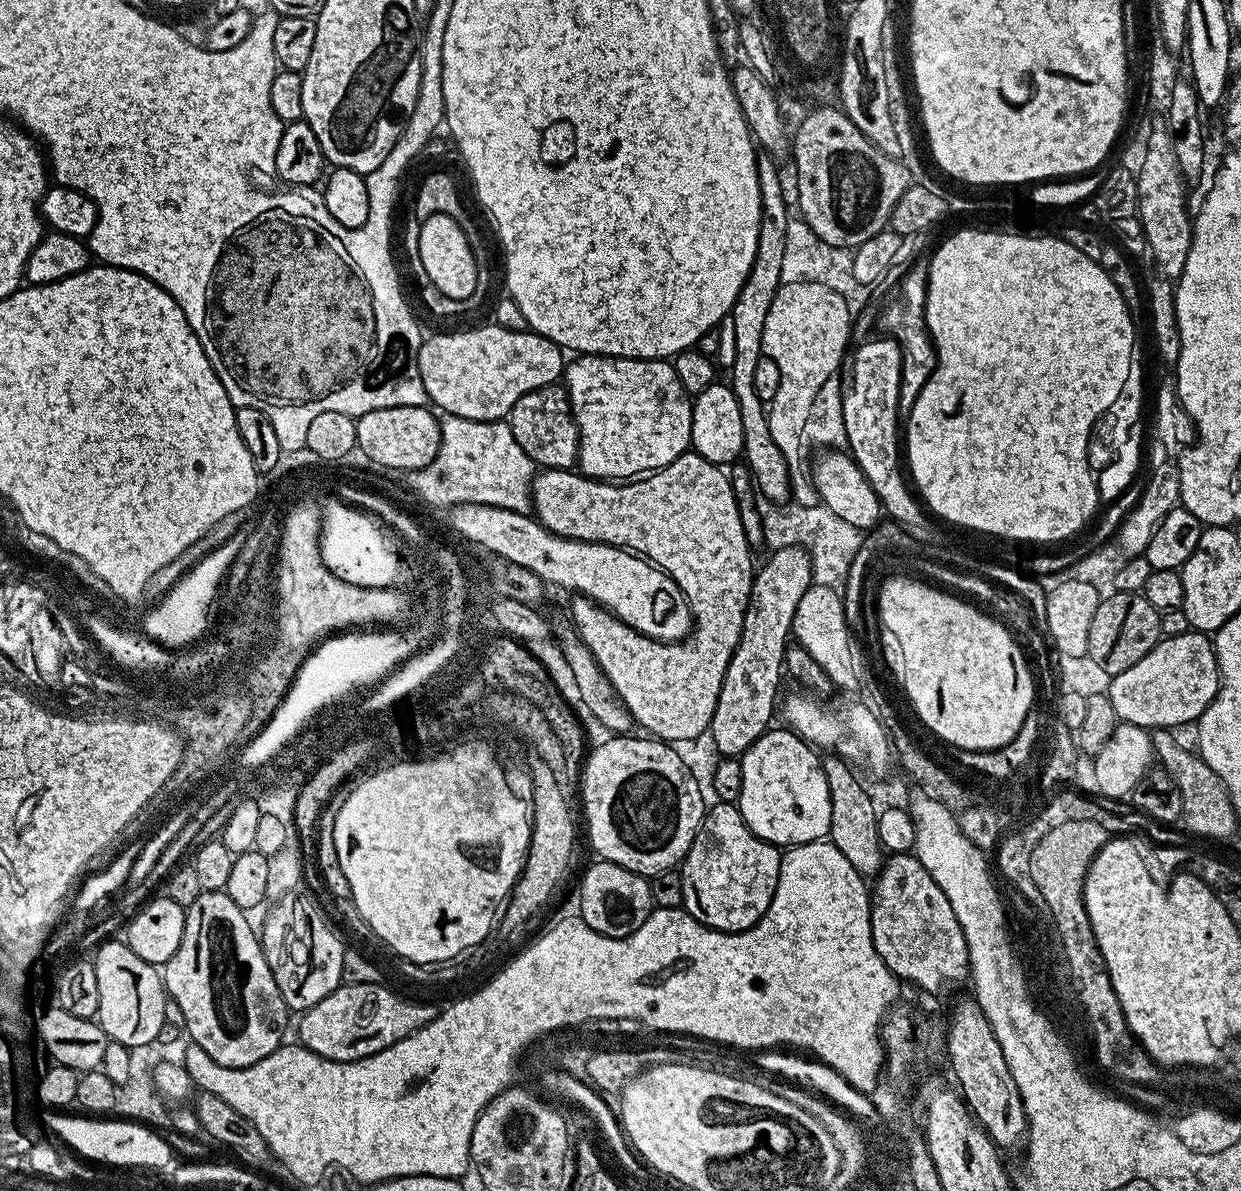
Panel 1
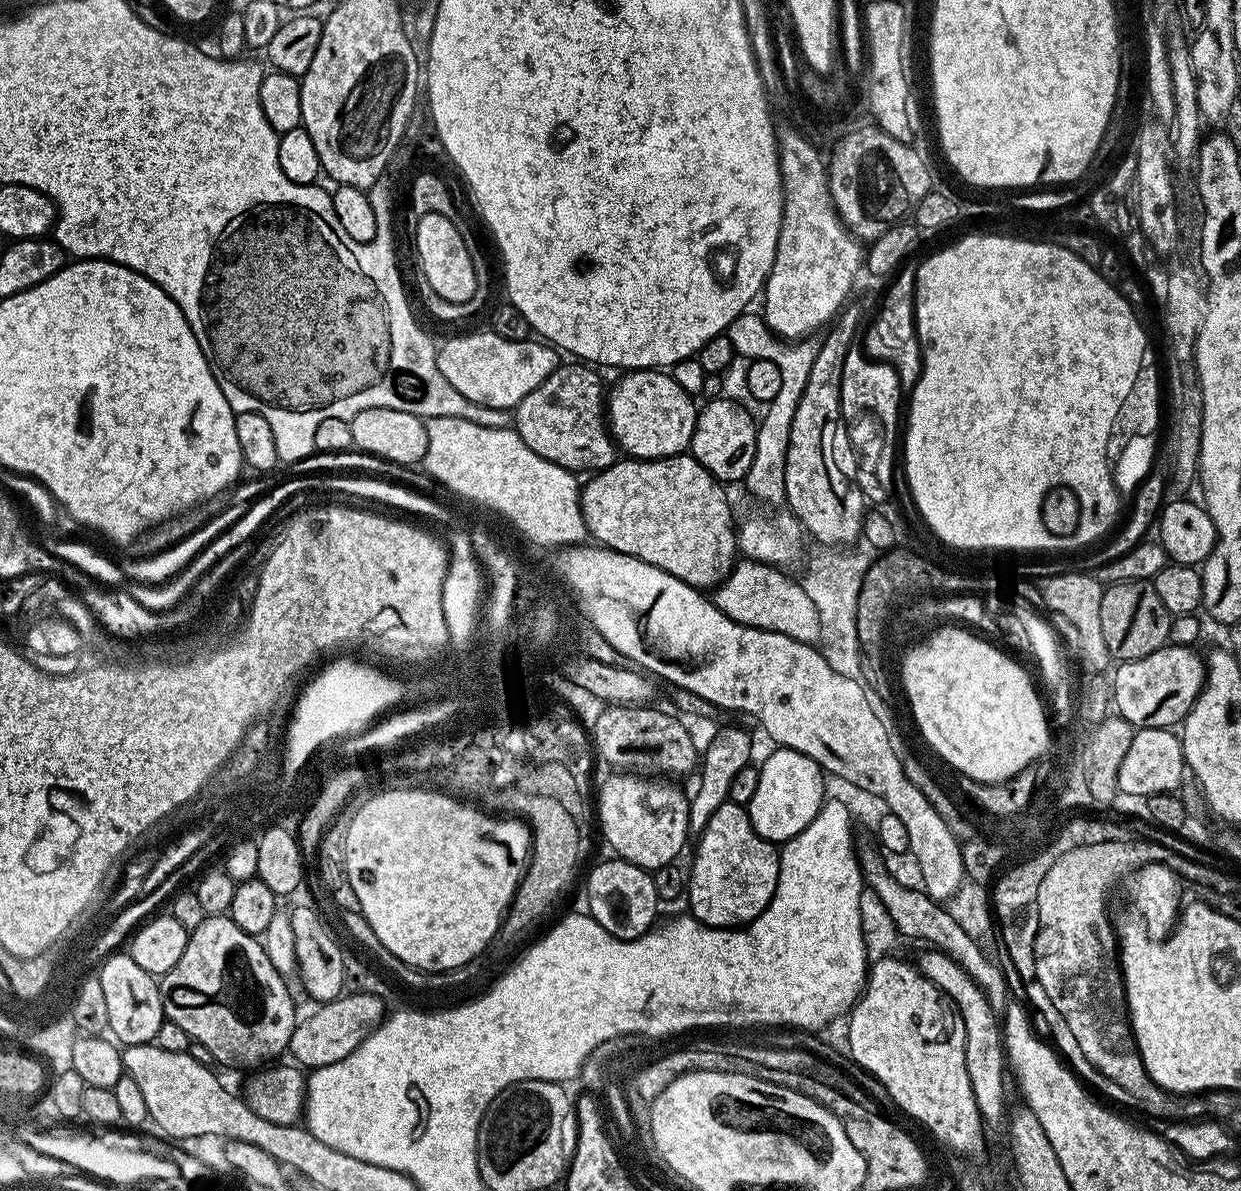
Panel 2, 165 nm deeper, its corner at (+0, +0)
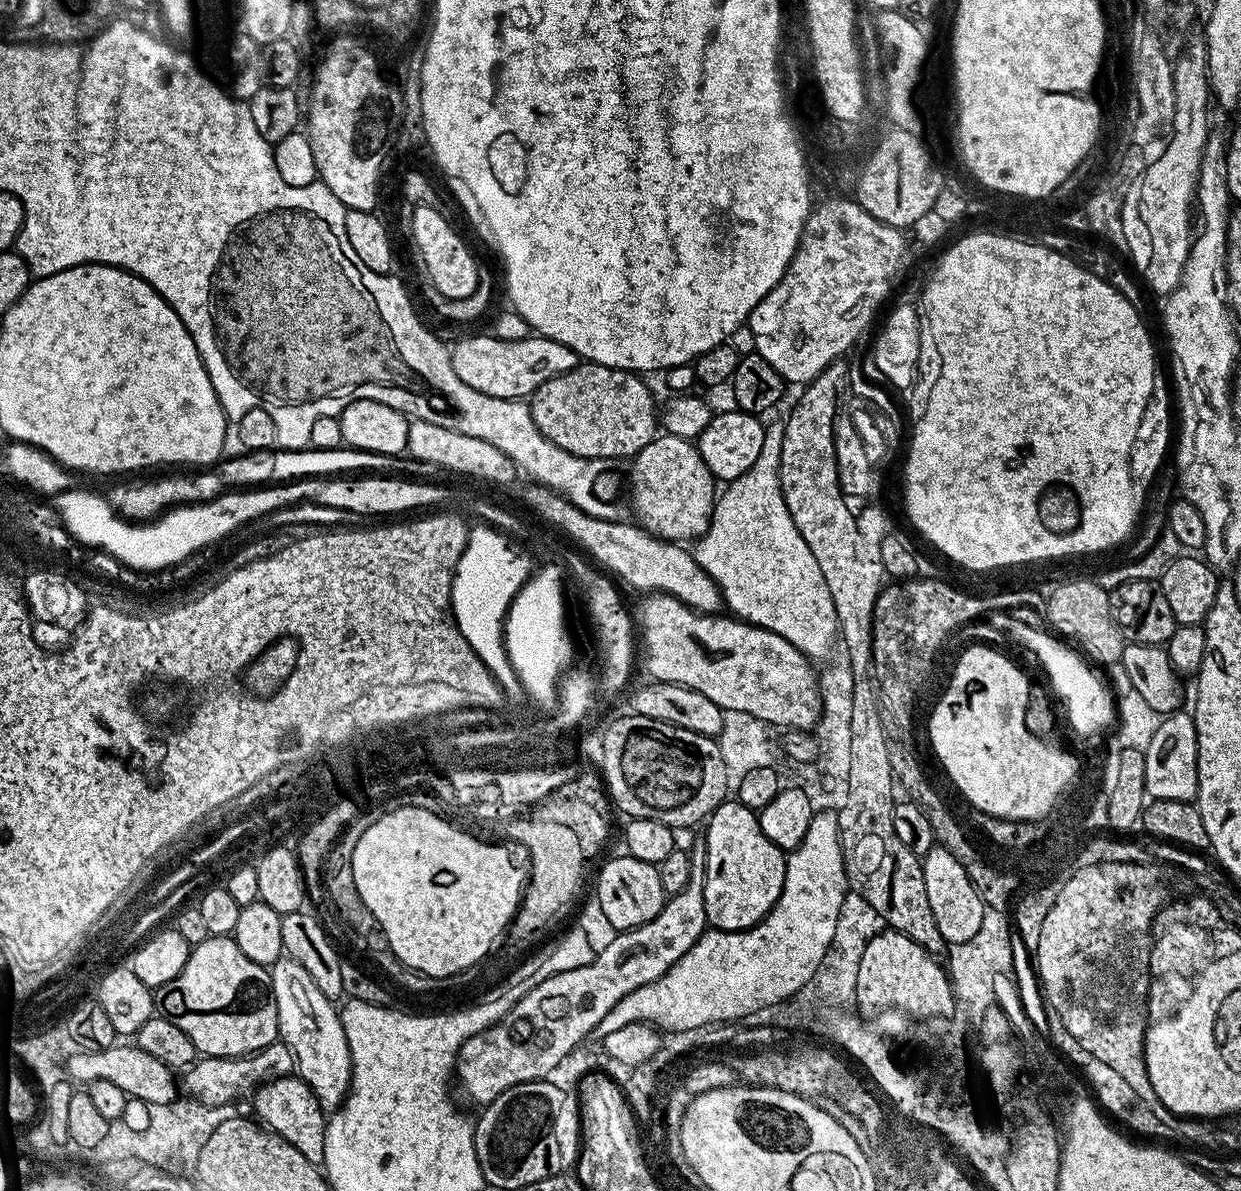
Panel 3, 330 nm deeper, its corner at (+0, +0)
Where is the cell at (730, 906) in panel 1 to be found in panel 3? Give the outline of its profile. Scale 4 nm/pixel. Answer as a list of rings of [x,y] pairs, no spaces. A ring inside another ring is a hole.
[[[735,798],[725,799],[718,805],[706,821],[708,833],[703,833],[706,842],[706,878],[704,893],[706,894],[706,914],[708,923],[713,929],[721,932],[743,932],[763,920],[772,907],[778,902],[784,885],[786,874],[786,852],[778,847],[766,834],[762,834],[760,817],[757,813],[742,806]]]

